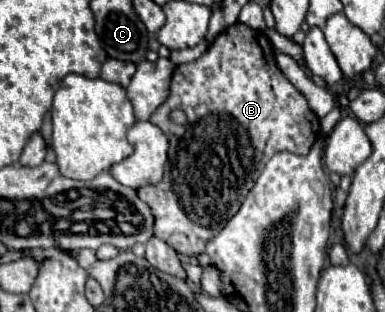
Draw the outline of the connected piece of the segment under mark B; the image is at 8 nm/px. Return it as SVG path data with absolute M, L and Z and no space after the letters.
M234 23L230 25L228 29L224 29L224 33L220 33L214 43L210 45L210 49L196 61L190 61L190 63L184 63L184 65L178 65L176 71L174 71L174 77L172 77L172 85L170 85L170 95L168 99L160 105L160 109L156 109L156 113L150 117L150 121L170 121L168 115L172 109L182 109L188 117L188 123L186 125L174 125L170 123L166 129L170 133L170 151L168 151L168 157L170 157L170 177L168 179L162 179L158 185L148 185L148 187L140 187L138 189L138 197L150 205L154 217L156 217L156 223L154 223L154 235L160 237L162 241L166 241L172 249L176 249L176 253L182 253L182 255L188 255L188 257L198 257L204 253L204 247L206 243L214 237L214 233L218 233L226 221L218 219L218 217L234 217L236 211L240 209L242 201L246 199L248 191L254 187L254 181L256 181L256 165L262 161L262 155L264 155L264 145L272 133L272 129L276 125L292 125L292 151L296 155L306 155L310 151L310 147L314 145L316 137L320 135L320 127L318 127L318 119L316 115L310 111L310 121L308 121L308 101L306 97L294 89L294 85L284 77L284 73L278 69L276 65L276 59L274 59L274 49L272 49L272 43L268 41L268 37L262 33L262 31L256 31L256 29L250 29L248 25L244 23Z

